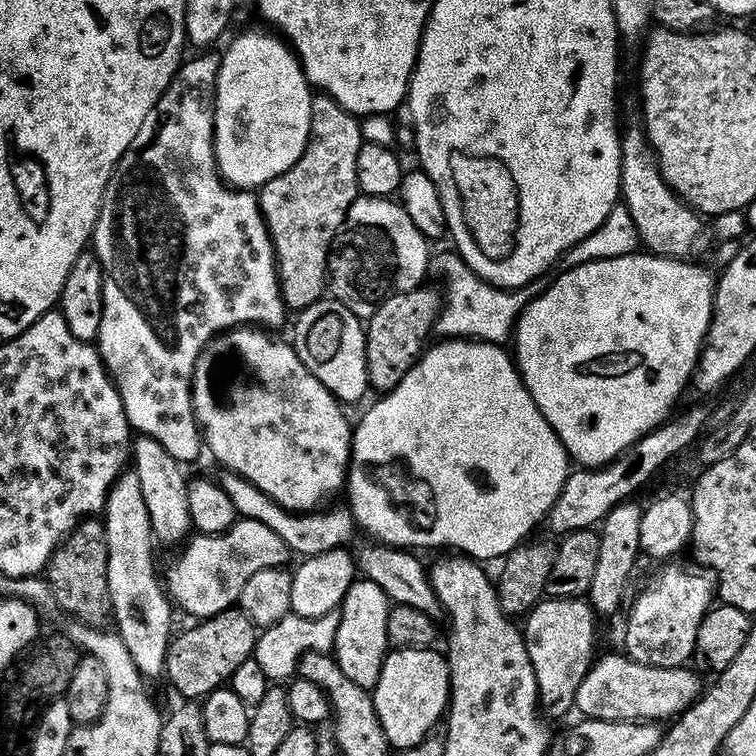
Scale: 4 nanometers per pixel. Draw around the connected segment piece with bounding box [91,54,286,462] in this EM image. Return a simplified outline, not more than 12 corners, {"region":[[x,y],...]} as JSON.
{"region":[[217,57],[112,171],[95,345],[129,425],[202,452],[213,336],[284,324],[259,203],[212,153]]}

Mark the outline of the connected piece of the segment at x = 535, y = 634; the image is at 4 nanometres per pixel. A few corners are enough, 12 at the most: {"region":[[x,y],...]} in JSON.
{"region":[[544,598],[522,624],[545,717],[573,711],[594,663],[587,599]]}

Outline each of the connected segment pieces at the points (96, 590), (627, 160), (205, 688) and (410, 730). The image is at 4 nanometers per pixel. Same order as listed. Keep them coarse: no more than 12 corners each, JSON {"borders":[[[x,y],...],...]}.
{"borders":[[[89,518],[52,552],[51,599],[79,623],[109,621],[107,542]],[[640,126],[620,195],[649,253],[700,258],[710,232],[664,181]],[[239,607],[170,641],[164,676],[186,700],[227,683],[258,629]],[[396,648],[370,692],[393,749],[421,744],[450,703],[448,662]]]}

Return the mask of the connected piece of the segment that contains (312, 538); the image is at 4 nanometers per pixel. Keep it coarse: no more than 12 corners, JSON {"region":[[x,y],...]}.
{"region":[[236,473],[218,482],[243,519],[270,526],[289,553],[344,548],[357,521],[287,512]]}

